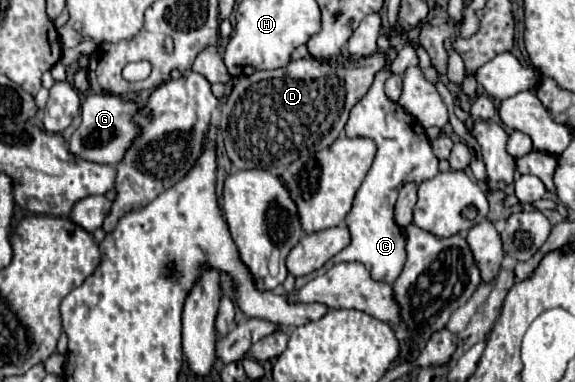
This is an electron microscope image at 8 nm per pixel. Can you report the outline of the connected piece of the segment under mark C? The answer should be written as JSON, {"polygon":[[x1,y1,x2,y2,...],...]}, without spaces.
{"polygon":[[382,69,376,77,368,93,354,105,346,135,348,137,370,137,378,145,376,159,372,163,370,173,366,175,362,187,356,193,352,211,346,217,346,225,352,235,352,243,340,251,330,263,342,261,358,261,362,263,376,281,394,283,406,263,406,233,394,221,394,205,396,205,396,185,404,185,408,180,415,180,419,176,419,184,431,179,439,172,439,160,434,155,430,141,422,129,422,125,408,115,398,103,390,101,384,95,384,83,392,73]]}

